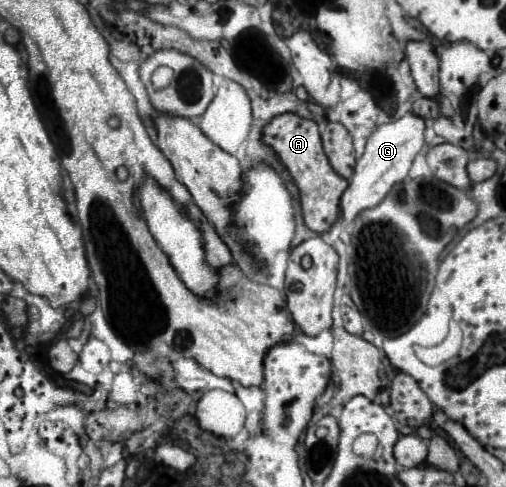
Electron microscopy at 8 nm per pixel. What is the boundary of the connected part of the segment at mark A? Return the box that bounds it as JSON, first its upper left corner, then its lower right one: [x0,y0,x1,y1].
[263,113,349,233]

